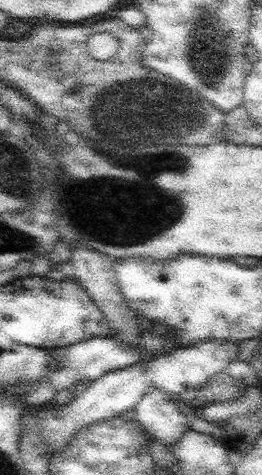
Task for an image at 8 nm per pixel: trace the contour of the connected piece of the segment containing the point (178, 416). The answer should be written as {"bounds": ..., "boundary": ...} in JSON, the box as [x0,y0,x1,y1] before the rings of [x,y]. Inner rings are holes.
{"bounds":[134,387,191,445],"boundary":[[[159,387],[148,391],[134,410],[134,418],[164,445],[174,445],[190,430],[191,422],[180,411],[177,399]]]}

